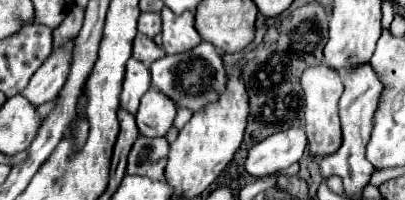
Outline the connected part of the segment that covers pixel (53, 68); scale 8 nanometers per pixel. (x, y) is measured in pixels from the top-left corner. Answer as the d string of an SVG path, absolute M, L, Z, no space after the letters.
M73 41L67 43L67 47L55 49L51 57L35 71L29 85L21 93L29 103L35 103L39 107L47 101L53 101L59 95L59 89L63 87L69 73L71 51L73 51Z

